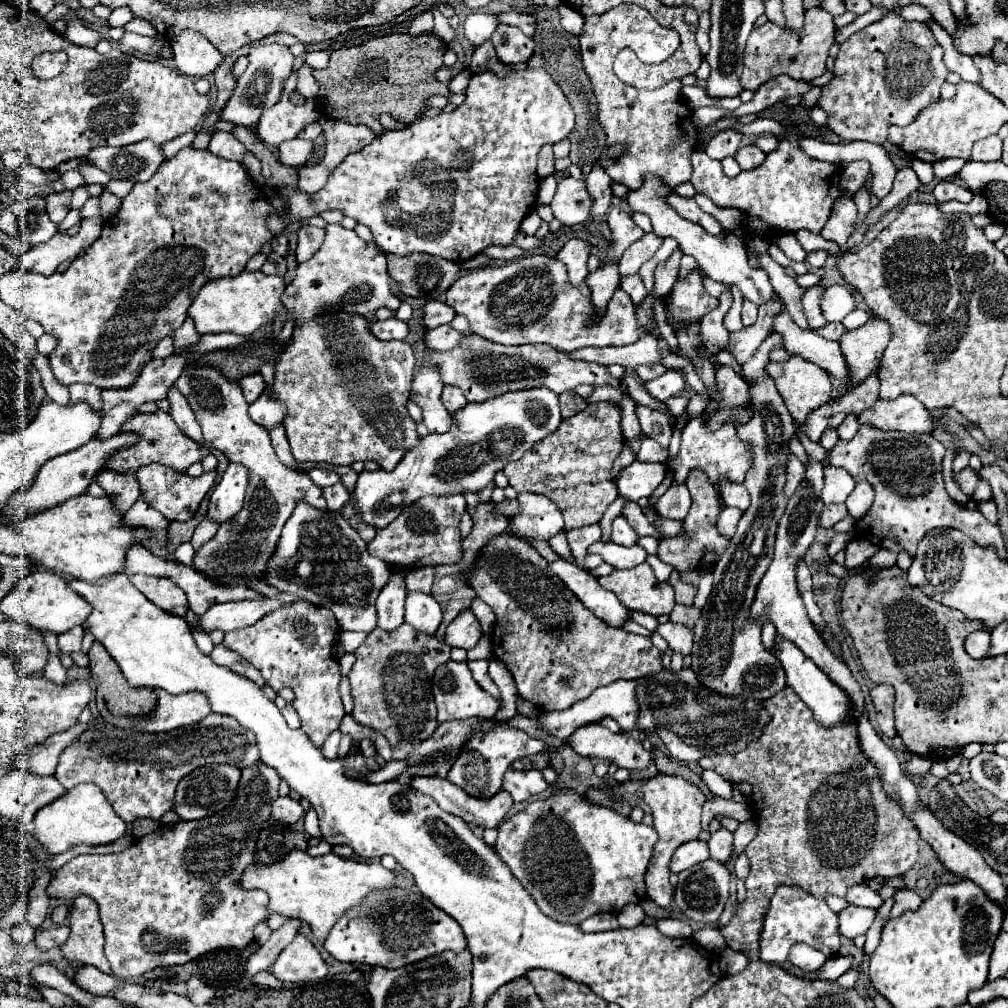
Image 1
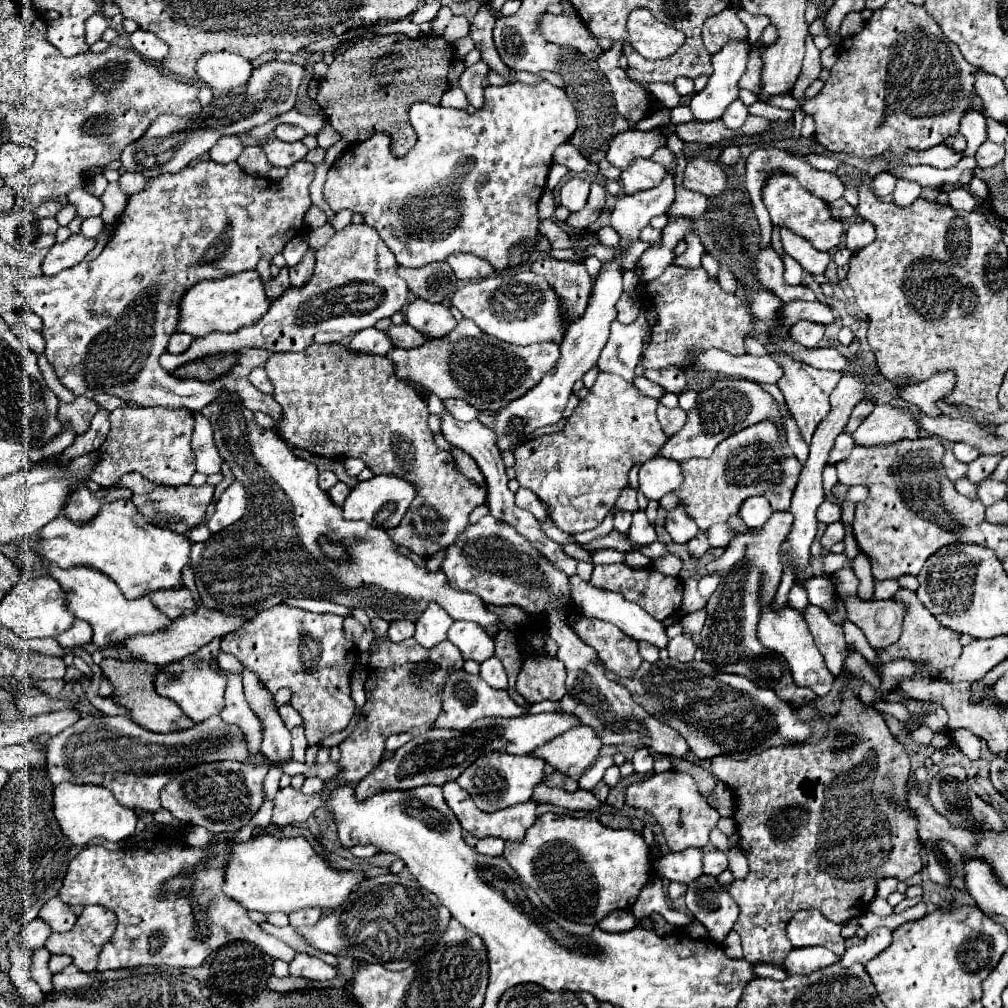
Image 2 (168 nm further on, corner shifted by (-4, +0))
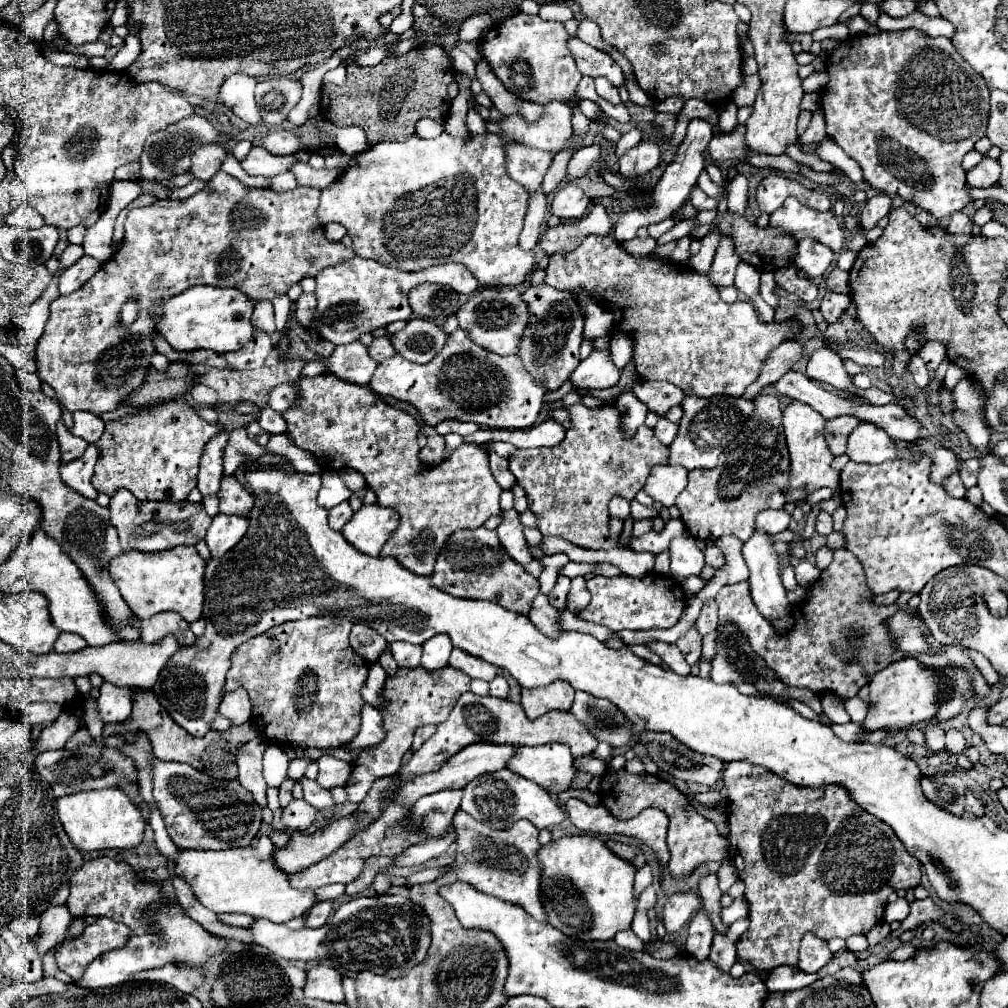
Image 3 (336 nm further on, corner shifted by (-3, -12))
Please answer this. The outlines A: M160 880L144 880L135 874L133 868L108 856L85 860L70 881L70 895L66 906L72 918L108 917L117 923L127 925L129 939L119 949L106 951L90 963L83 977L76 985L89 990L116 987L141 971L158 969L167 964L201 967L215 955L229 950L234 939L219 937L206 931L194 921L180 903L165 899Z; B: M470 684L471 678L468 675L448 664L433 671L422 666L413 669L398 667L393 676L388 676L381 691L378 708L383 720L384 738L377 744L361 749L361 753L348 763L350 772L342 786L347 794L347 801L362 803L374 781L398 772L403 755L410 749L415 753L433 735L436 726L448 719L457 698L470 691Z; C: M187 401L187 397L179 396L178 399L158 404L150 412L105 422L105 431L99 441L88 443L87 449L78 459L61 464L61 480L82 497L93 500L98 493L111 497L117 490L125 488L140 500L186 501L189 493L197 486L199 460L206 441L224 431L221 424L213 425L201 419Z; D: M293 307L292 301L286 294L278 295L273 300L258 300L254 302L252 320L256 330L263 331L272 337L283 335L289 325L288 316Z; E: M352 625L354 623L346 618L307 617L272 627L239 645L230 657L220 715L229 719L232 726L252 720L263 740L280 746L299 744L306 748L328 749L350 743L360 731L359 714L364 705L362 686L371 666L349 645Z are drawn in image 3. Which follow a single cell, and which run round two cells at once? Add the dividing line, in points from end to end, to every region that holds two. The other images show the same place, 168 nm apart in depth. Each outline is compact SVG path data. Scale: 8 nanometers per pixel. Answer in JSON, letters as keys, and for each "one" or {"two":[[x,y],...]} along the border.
{"A":"one","B":{"two":[[435,726],[432,723],[419,726],[413,733],[410,748]]},"C":{"two":[[96,442],[99,447],[99,456],[93,466],[90,483],[98,492]]},"D":{"two":[[272,300],[273,319],[277,333]]},"E":{"two":[[226,692],[233,690],[239,685],[246,691],[251,703],[252,719]]}}

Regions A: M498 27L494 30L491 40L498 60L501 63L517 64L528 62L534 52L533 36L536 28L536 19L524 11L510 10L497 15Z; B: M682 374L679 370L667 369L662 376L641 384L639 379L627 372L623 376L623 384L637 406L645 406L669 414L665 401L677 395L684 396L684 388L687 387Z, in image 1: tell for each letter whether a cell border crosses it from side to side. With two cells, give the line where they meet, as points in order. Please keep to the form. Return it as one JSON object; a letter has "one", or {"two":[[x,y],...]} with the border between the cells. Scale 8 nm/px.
{"A":{"two":[[499,24],[504,23],[517,26],[527,36],[532,38]]},"B":{"two":[[644,384],[643,387],[655,399],[664,402]]}}

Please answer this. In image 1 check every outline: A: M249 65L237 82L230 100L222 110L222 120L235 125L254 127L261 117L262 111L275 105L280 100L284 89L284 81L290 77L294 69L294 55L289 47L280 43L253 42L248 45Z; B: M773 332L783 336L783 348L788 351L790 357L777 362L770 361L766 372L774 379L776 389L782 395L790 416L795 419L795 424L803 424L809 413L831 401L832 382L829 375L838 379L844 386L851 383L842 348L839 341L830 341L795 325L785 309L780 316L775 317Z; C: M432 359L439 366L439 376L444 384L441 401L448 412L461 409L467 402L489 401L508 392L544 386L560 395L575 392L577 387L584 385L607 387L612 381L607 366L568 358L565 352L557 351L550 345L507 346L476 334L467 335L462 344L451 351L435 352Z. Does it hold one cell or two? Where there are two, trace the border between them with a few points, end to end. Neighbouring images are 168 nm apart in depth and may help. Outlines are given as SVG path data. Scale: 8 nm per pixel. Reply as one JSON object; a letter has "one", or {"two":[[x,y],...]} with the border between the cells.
{"A":"one","B":{"two":[[790,354],[801,356],[818,364],[829,374]]},"C":{"two":[[444,384],[456,385],[467,401]]}}

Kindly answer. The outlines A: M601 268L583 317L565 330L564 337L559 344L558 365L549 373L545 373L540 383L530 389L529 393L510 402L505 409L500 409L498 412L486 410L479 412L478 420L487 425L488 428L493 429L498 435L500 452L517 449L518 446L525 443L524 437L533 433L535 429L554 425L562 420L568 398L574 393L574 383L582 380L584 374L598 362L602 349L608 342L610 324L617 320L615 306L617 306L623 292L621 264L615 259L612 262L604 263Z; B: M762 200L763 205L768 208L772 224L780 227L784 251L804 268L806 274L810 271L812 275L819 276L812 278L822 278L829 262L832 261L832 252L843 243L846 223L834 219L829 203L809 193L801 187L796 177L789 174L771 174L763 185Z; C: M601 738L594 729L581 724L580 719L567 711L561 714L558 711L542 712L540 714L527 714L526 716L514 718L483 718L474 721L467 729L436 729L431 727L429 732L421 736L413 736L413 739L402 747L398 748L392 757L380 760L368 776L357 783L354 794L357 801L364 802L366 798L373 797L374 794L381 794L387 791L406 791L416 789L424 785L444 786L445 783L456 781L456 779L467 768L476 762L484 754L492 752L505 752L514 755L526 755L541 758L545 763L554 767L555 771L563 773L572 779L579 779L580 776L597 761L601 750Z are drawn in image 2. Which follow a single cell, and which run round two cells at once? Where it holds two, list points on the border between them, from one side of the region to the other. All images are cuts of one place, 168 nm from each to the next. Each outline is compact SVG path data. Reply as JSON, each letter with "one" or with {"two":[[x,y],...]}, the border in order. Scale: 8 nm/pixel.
{"A":"one","B":{"two":[[780,228],[783,226],[796,235],[802,236],[816,248],[831,252]]},"C":{"two":[[581,724],[554,736],[540,746],[537,746],[531,753]]}}

